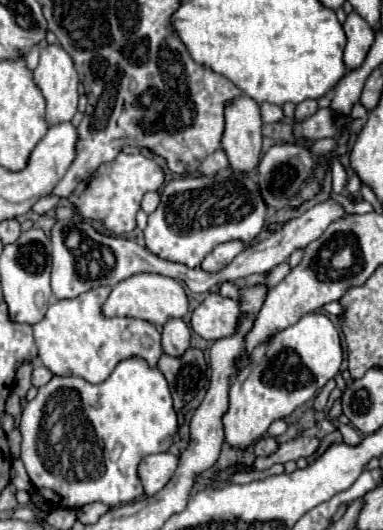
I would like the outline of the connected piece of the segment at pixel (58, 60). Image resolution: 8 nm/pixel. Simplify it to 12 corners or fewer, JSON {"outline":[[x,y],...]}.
{"outline":[[62,46],[42,48],[34,82],[48,126],[70,122],[78,74]]}

